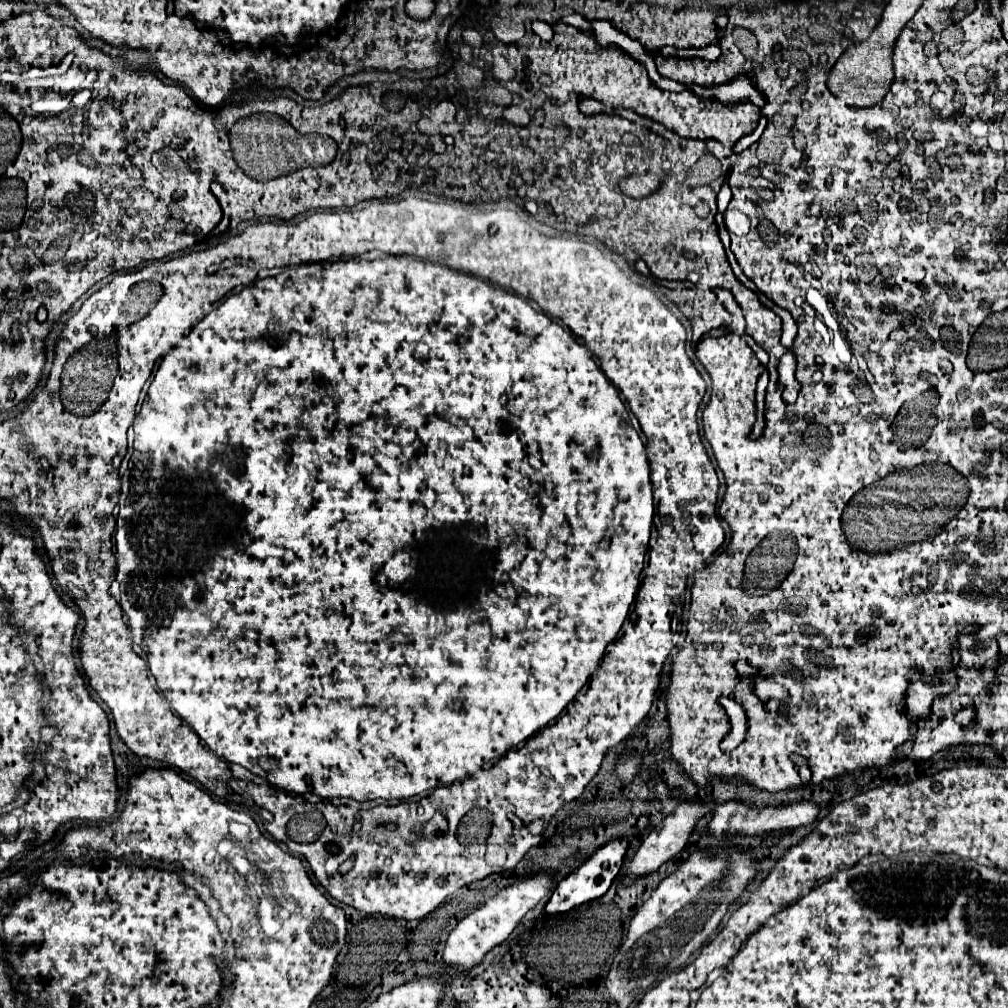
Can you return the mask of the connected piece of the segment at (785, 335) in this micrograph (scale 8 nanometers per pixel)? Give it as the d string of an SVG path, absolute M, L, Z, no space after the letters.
M792 316L780 318L780 320L782 320L782 336L780 336L780 342L782 342L782 346L790 348L792 346L792 340L794 340L794 334L796 334L794 320L792 320Z

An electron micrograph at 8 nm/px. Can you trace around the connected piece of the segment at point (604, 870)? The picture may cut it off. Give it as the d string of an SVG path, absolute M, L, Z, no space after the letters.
M612 840L606 846L602 846L600 850L596 850L596 854L592 858L588 858L578 870L574 870L572 874L568 874L564 880L558 882L556 890L552 892L548 904L544 906L544 918L546 916L556 916L556 914L566 914L586 902L592 902L600 896L604 896L612 884L612 880L618 876L620 866L622 866L622 858L626 854L628 842L626 840Z

